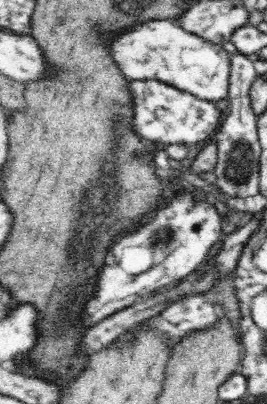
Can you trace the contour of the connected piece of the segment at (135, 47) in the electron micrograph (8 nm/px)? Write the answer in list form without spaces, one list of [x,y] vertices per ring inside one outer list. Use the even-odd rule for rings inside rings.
[[[151,19],[151,21],[119,29],[115,33],[109,33],[107,37],[100,37],[107,54],[119,72],[129,80],[157,80],[167,85],[173,85],[182,91],[193,93],[193,96],[217,103],[229,95],[231,59],[229,53],[221,45],[210,43],[198,36],[185,32],[172,19]]]

